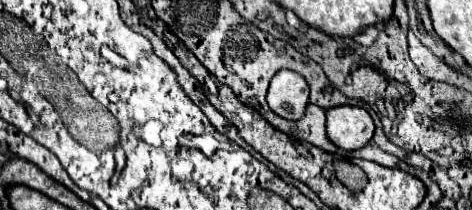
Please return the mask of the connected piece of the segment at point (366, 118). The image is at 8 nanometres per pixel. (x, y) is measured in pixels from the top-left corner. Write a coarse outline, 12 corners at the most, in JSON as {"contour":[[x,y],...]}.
{"contour":[[360,106],[326,110],[326,134],[342,150],[372,140],[372,116]]}

